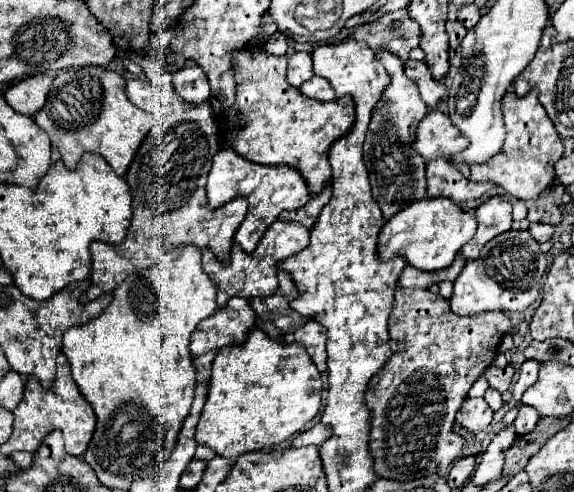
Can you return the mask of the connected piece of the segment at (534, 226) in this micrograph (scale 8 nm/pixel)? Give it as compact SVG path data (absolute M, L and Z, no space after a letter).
M531 223L529 233L531 233L539 243L545 243L545 241L549 241L549 239L553 237L555 229L553 229L551 225L547 225L547 223Z

